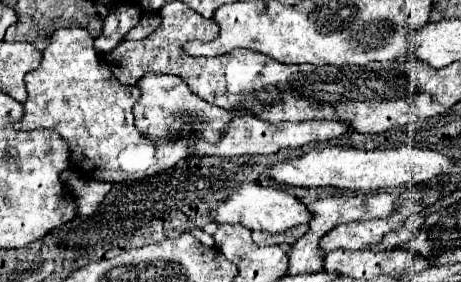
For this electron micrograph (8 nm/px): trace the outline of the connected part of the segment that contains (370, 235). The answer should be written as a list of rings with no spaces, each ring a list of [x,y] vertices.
[[[426,202],[398,204],[396,212],[392,212],[388,218],[338,224],[320,240],[320,252],[324,252],[326,256],[332,250],[364,250],[366,246],[380,242],[382,236],[386,236],[388,232],[398,230],[410,214],[422,212],[426,208],[428,208]]]

